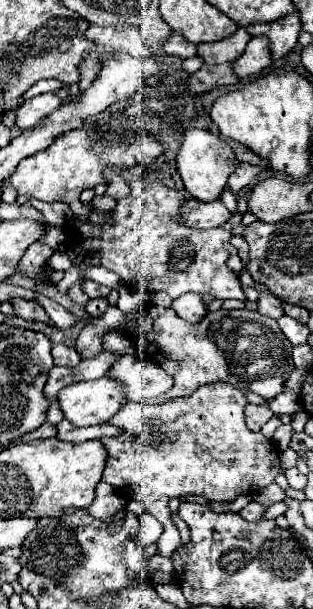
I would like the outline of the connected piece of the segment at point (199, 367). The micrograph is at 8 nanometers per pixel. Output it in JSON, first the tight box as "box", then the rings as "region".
{"box":[145,306,295,404],"region":[[[151,306],[145,312],[145,322],[147,322],[147,318],[153,318],[153,344],[157,346],[157,352],[153,356],[157,358],[161,368],[167,370],[175,380],[175,386],[167,394],[153,398],[151,404],[163,404],[167,400],[191,396],[191,392],[195,388],[199,388],[201,384],[209,384],[209,382],[229,382],[235,388],[251,390],[269,400],[269,398],[275,398],[283,390],[285,380],[289,378],[289,374],[295,368],[293,358],[291,358],[293,346],[279,330],[277,320],[267,318],[259,312],[249,312],[245,308],[243,310],[217,310],[217,312],[209,312],[199,324],[191,324],[191,322],[179,318],[173,308]]]}

